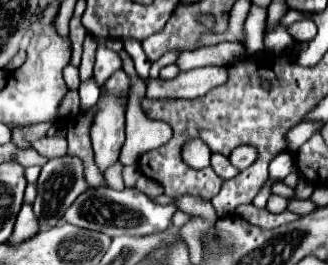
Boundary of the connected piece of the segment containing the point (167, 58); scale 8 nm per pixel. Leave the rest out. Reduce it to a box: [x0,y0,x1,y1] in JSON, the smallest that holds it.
[149,50,181,78]

